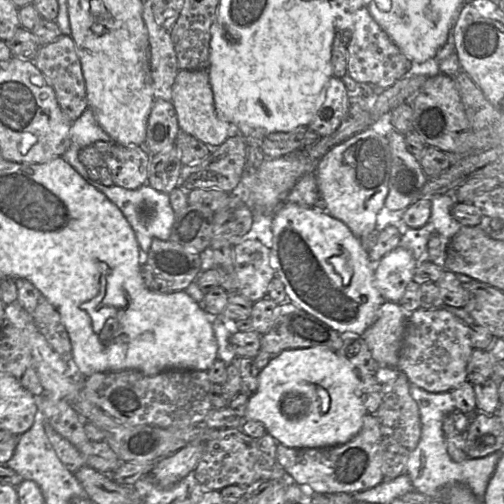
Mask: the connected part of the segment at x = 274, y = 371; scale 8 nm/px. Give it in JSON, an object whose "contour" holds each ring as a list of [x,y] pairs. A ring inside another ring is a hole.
{"contour":[[[327,347],[288,349],[279,353],[261,370],[257,391],[249,397],[245,420],[261,422],[267,433],[289,448],[321,448],[353,439],[368,413],[360,396],[361,379],[336,351]]]}

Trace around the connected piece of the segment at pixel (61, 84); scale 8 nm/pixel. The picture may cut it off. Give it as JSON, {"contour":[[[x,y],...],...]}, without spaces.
{"contour":[[[61,34],[54,42],[41,46],[33,62],[43,73],[48,84],[53,88],[63,114],[71,122],[74,122],[86,110],[88,101],[82,66],[72,37]]]}

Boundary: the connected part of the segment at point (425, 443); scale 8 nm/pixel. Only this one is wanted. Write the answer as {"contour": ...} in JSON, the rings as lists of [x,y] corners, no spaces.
{"contour":[[[410,384],[410,393],[416,401],[421,421],[421,436],[417,447],[410,454],[406,474],[410,477],[414,491],[420,492],[433,499],[441,499],[444,490],[455,484],[467,486],[477,499],[483,501],[488,483],[503,454],[503,450],[483,458],[468,458],[462,462],[455,462],[449,456],[446,447],[446,437],[443,422],[447,414],[455,410],[452,393],[432,393]]]}

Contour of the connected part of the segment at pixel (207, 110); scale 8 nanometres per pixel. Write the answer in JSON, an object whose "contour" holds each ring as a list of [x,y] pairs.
{"contour":[[[207,69],[179,70],[173,84],[171,102],[177,113],[180,131],[195,137],[211,148],[223,144],[233,132],[232,125],[222,120],[216,113]]]}

